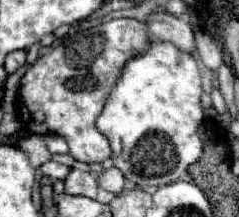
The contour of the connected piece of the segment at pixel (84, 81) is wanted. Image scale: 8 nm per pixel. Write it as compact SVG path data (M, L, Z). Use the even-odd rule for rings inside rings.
M109 20L89 30L81 30L67 44L37 58L33 68L19 82L19 100L31 114L29 126L35 134L57 134L67 140L69 154L77 162L103 162L111 156L107 138L95 128L95 120L103 110L105 98L115 86L115 80L127 58L141 54L149 44L145 26L137 20Z

